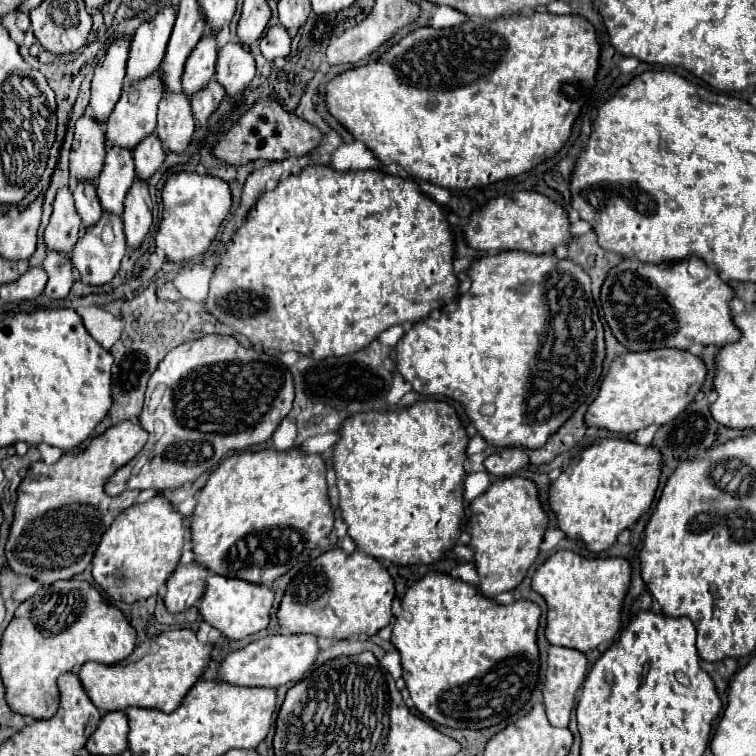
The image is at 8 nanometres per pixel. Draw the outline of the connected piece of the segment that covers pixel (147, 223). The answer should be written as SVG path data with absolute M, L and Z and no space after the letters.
M133 181L133 189L129 189L129 197L125 197L123 225L129 249L137 249L151 227L151 197L147 191L147 181Z

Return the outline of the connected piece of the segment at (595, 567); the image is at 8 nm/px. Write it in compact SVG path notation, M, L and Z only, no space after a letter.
M557 551L537 567L531 589L547 603L545 637L551 645L571 647L581 653L611 645L619 633L619 611L629 587L631 565L621 557L587 559L573 551Z

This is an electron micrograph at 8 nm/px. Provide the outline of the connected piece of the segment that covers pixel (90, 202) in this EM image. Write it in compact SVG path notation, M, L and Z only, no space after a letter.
M77 181L77 185L73 187L73 197L75 197L77 211L83 219L83 225L91 227L93 223L97 223L101 217L101 205L97 201L95 183L93 181Z

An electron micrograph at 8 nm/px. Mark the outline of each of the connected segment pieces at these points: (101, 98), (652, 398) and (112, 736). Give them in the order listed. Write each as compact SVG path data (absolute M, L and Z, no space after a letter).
M125 35L111 43L111 47L105 51L105 55L99 57L93 83L91 83L91 101L89 111L97 121L105 121L109 113L113 111L125 77L125 65L127 65L127 53L129 53L131 35Z
M627 351L611 361L609 373L601 381L601 389L595 401L587 407L585 425L629 435L649 425L669 423L693 401L695 393L705 381L705 375L707 369L703 361L687 351Z
M123 711L105 713L95 733L85 743L91 755L121 755L127 749L127 719Z

